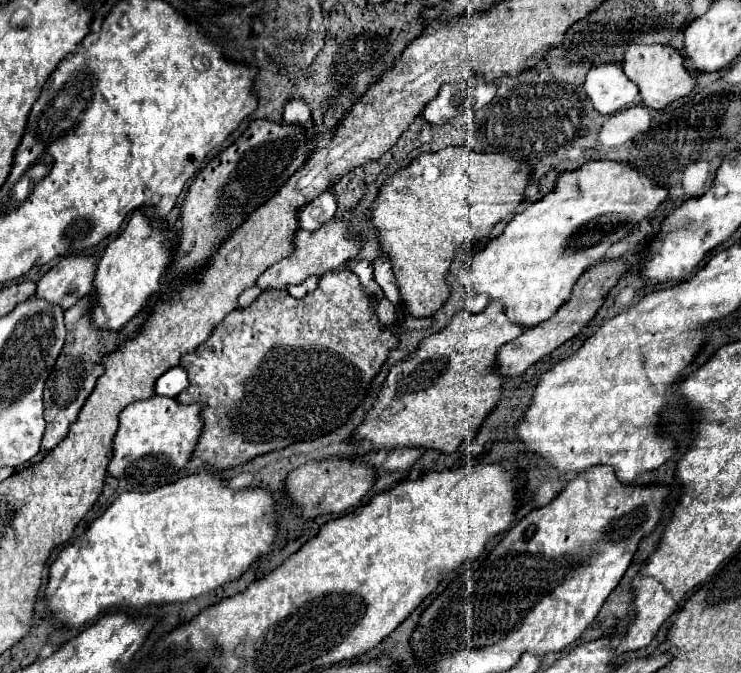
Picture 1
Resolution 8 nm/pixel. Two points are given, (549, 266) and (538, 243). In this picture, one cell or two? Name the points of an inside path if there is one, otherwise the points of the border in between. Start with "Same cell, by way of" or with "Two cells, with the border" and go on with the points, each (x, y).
Same cell, by way of (540, 255)

